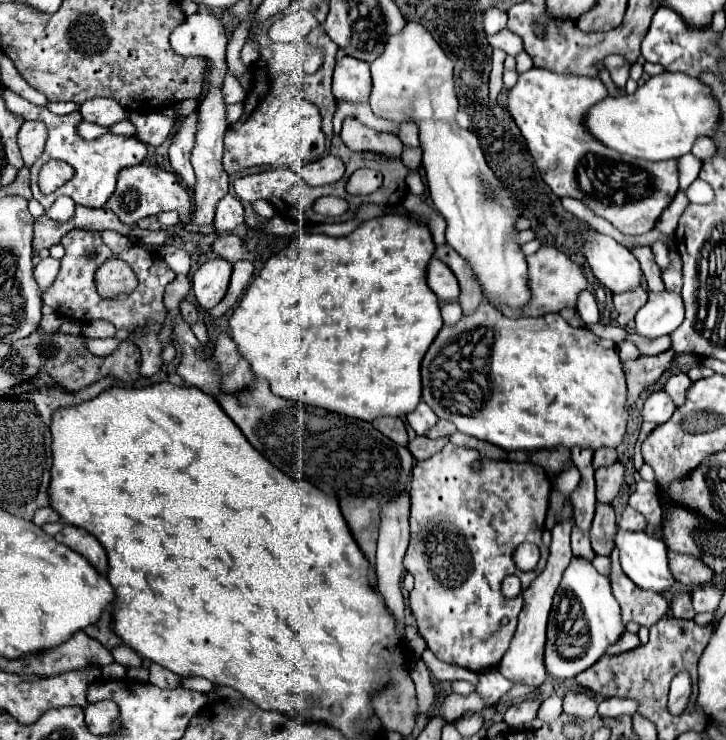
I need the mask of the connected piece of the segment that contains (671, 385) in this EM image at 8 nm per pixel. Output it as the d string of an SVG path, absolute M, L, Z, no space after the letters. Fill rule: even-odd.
M678 372L678 374L674 374L674 376L668 378L668 382L664 384L664 392L672 398L672 402L674 402L676 406L680 406L680 404L684 402L684 396L686 396L686 390L688 390L690 384L692 384L692 382L690 382L690 378L686 376L686 372Z

